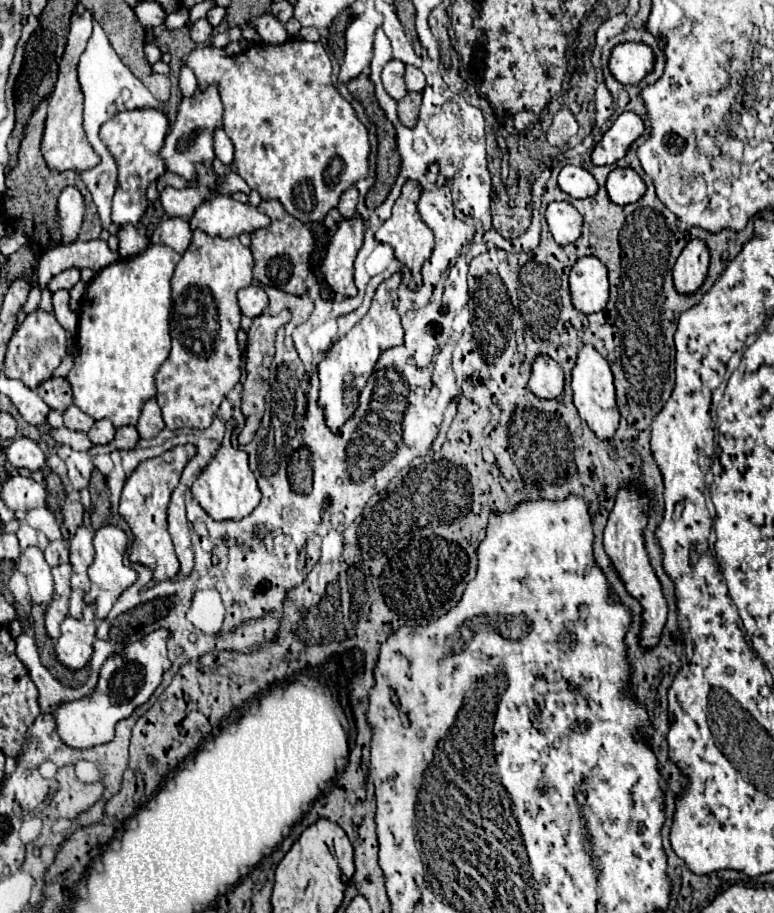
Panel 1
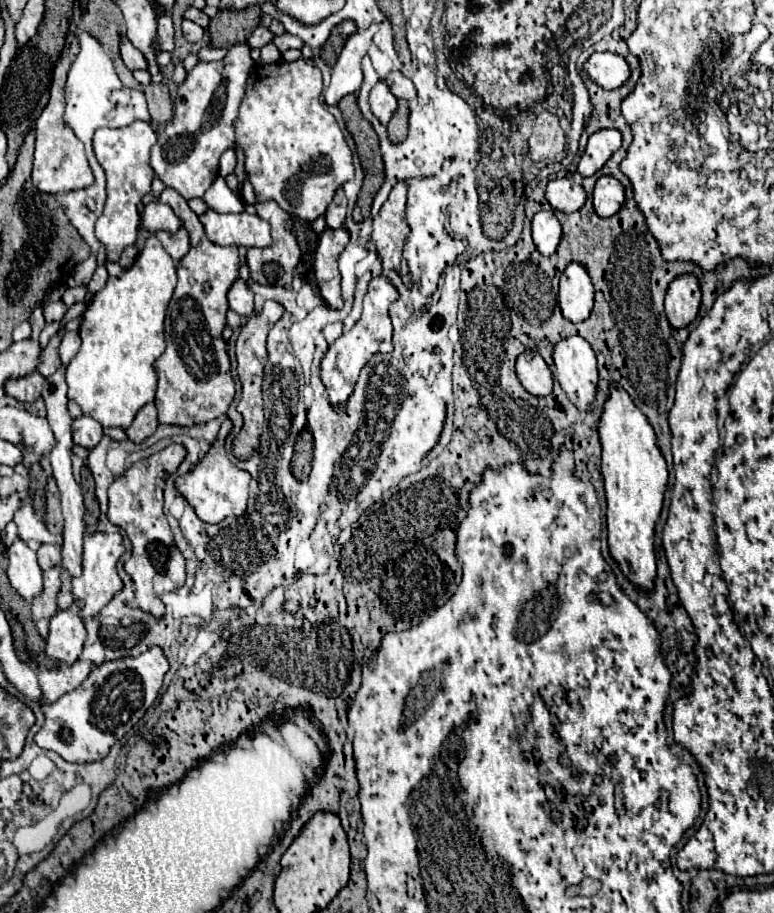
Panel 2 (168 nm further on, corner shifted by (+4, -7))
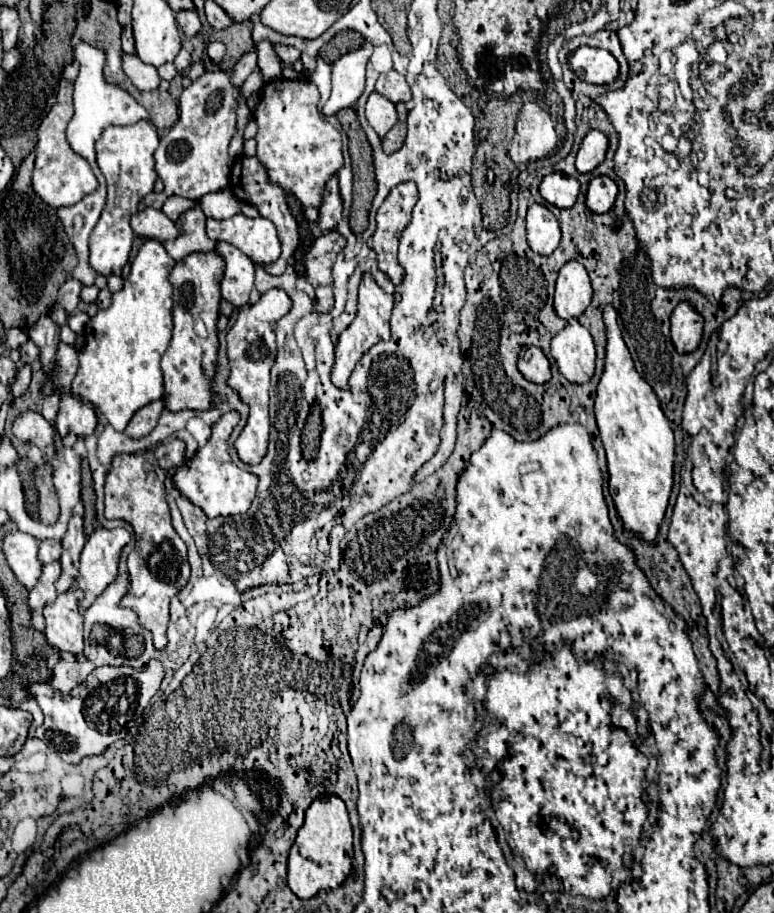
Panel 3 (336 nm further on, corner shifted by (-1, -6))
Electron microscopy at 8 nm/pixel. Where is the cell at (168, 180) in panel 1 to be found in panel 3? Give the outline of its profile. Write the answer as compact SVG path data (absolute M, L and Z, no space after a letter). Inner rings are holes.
M217 250L185 256L175 264L169 280L173 286L173 338L161 358L165 378L163 404L167 410L211 410L215 406L213 378L217 372L217 318L221 304L221 274L225 260Z

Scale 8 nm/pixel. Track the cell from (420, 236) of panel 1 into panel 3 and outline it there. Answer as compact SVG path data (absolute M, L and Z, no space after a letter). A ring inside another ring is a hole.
M401 182L395 188L391 188L389 196L385 198L385 202L381 204L381 208L377 212L377 230L369 238L369 248L373 248L377 252L379 270L385 272L395 286L401 284L403 276L405 276L405 270L403 270L403 266L397 260L397 246L399 246L399 238L401 238L405 226L409 224L411 210L413 210L415 202L417 202L417 186L415 186L415 182Z

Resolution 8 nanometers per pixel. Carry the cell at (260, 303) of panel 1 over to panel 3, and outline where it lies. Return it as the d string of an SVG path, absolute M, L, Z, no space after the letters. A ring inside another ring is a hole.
M217 242L215 248L225 260L225 276L221 280L221 296L231 302L235 308L249 304L249 294L253 290L255 266L253 262L241 254L235 246L227 242Z

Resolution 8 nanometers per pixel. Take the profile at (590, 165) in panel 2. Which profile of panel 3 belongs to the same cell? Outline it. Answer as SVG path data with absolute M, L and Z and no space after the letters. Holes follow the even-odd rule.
M591 130L585 138L583 138L583 144L579 148L579 154L577 154L577 162L575 162L575 168L579 174L589 174L593 172L603 160L605 160L605 154L609 150L609 140L603 132L599 130Z

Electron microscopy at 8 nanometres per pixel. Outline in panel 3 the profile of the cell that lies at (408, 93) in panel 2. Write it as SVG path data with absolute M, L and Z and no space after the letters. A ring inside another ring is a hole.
M395 70L379 76L379 80L377 80L377 92L383 94L385 98L389 98L395 104L411 100L411 88L409 88L405 76L401 76Z

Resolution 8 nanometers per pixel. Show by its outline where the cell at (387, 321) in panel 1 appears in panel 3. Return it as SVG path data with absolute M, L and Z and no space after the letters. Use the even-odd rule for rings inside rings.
M367 272L363 274L361 286L359 286L359 310L357 310L357 318L353 320L353 324L339 336L337 346L335 346L335 364L331 370L331 382L337 388L347 390L349 388L349 376L355 368L355 364L361 360L361 356L377 342L381 340L389 340L391 338L391 326L389 326L389 318L391 318L391 310L395 304L395 296L387 294L385 290L381 290L375 282L375 278Z

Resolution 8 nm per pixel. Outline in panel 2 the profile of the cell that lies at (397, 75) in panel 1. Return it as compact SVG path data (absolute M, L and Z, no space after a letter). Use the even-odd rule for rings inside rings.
M378 81L370 91L368 105L370 105L374 117L382 125L388 125L388 121L392 119L392 115L396 111L396 97L388 91L388 85L384 81Z

